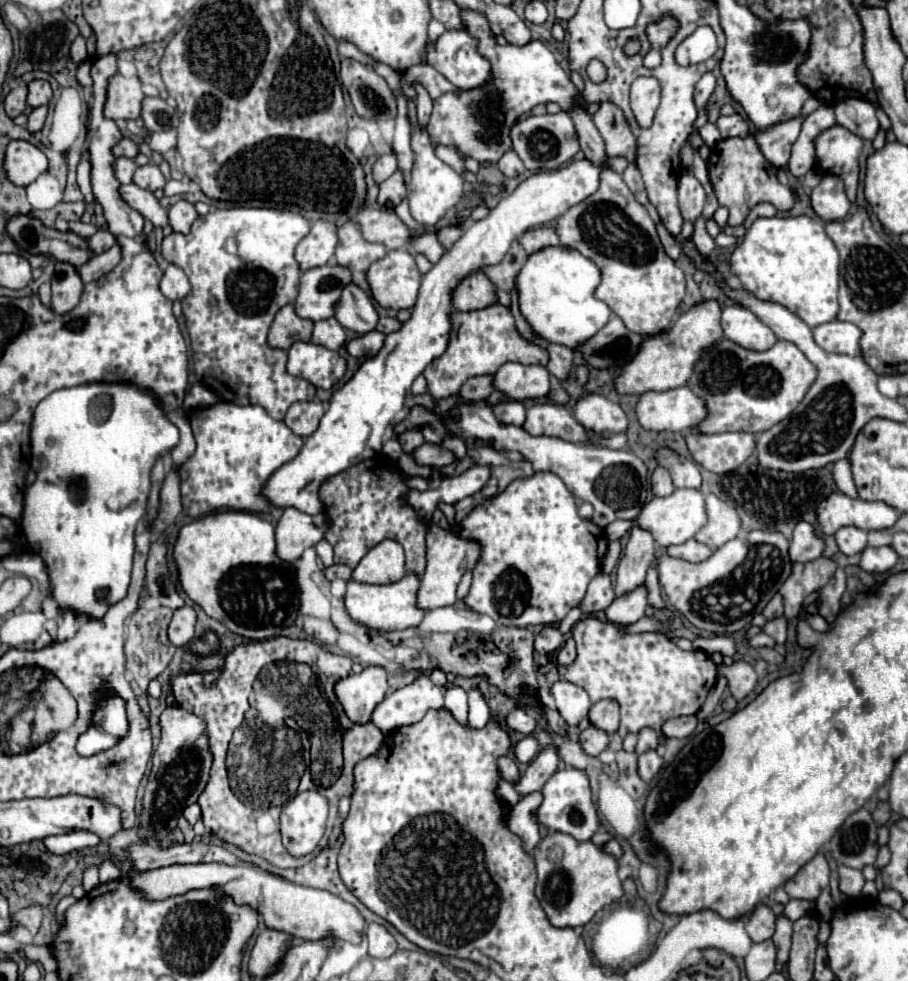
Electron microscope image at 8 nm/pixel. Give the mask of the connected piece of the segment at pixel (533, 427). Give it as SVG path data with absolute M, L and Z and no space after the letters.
M537 403L527 409L527 421L523 429L531 435L557 437L569 443L589 443L587 429L573 419L567 407Z

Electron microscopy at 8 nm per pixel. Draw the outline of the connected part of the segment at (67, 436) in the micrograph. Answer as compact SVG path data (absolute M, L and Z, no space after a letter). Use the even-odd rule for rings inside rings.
M85 383L85 385L75 385L69 389L57 389L51 395L47 395L37 407L35 415L31 421L31 453L33 453L33 463L39 463L39 459L47 461L45 469L37 469L37 479L35 483L27 489L27 507L23 507L23 519L21 527L27 535L27 541L31 549L49 565L49 581L53 587L53 599L61 609L69 609L73 613L85 613L87 617L103 617L111 605L121 601L127 593L129 579L131 579L131 565L133 565L133 551L135 551L135 527L137 523L145 517L147 513L147 497L151 489L151 469L155 461L165 453L171 451L179 443L179 429L167 419L167 413L163 411L159 399L153 395L149 389L141 389L131 383ZM97 395L111 395L113 397L113 411L105 423L91 423L89 419L89 403Z

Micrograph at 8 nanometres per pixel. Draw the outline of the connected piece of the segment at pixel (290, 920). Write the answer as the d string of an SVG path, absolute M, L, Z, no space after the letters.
M219 863L171 865L165 869L153 869L153 871L143 871L133 875L133 885L137 885L137 889L141 889L149 899L165 899L165 897L187 893L191 889L221 885L221 889L225 889L225 893L229 893L229 897L233 897L239 905L253 905L253 909L261 913L269 929L287 931L299 939L317 941L321 937L333 935L335 939L343 939L357 945L361 943L365 933L365 921L351 903L327 891L295 885L291 881L273 877L269 873L261 873L247 865L233 865L233 867L219 865Z

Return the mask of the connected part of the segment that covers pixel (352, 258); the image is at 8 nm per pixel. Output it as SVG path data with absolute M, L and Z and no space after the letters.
M355 221L343 223L339 229L339 243L335 249L337 263L349 265L353 269L353 283L359 285L368 295L380 316L396 317L397 311L380 307L367 287L367 269L377 259L385 257L387 249L381 243L367 243L361 235L361 229Z

